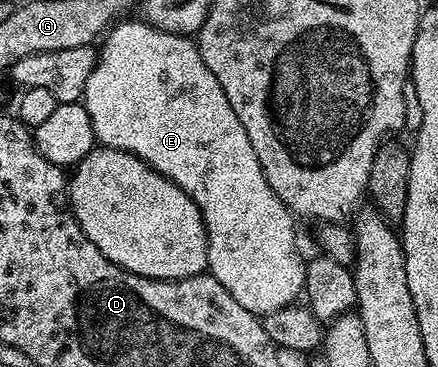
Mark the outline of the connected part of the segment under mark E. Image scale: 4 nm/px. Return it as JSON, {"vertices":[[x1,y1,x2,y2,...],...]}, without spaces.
{"vertices":[[139,18,136,19,130,20,129,23,117,22,103,36,98,47,96,64,92,66,92,72,86,81,82,102,86,113,90,113,90,125,94,125,97,144,117,147,126,153,138,156,149,163,159,175,165,175,171,183,178,185,194,201,194,205,198,205,202,213,202,221,208,230,208,271,224,286,226,293,230,293,230,297,234,297,234,301,242,305,242,309,265,317,276,310,295,304,304,295,306,262,305,256,300,256,300,247,296,244,297,220,288,210,288,206,280,200,278,193,274,193,270,181,266,181,262,173,262,165,258,161,258,153,254,153,254,145,250,145,250,137,246,137,246,129,242,129,242,121,238,121,238,113,230,109,230,101,226,101,226,93,222,93,222,85,218,85,218,77,214,77,214,73,206,69,206,61,202,61,199,46,189,36,175,35,170,31,152,27]]}

